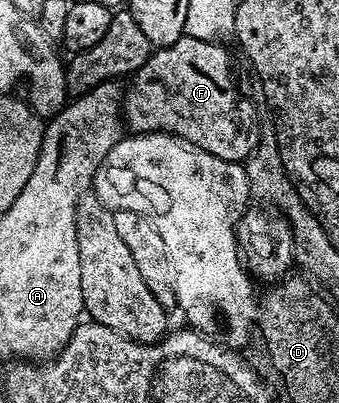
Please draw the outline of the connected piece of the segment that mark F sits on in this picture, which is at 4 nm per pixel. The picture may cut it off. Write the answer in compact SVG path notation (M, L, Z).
M183 37L170 47L156 48L123 95L123 123L133 133L168 133L184 142L194 143L199 149L211 153L228 163L241 163L249 158L259 142L259 123L253 120L253 107L241 99L233 71L229 68L229 55L220 42L199 41Z

